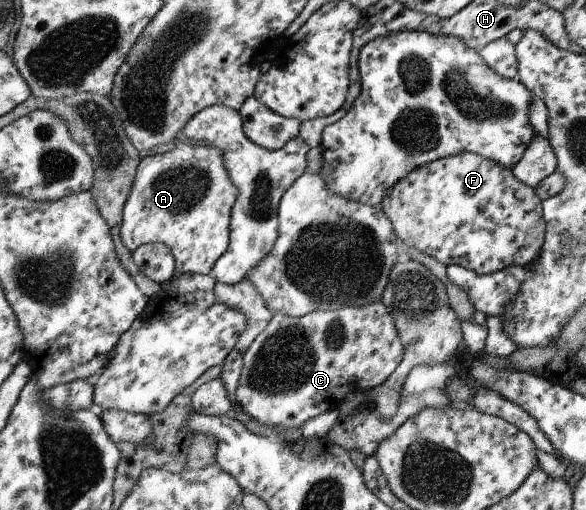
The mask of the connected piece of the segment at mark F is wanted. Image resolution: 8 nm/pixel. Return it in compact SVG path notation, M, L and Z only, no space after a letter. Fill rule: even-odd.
M462 152L458 155L444 157L432 163L422 165L421 168L413 169L408 176L402 177L398 184L388 193L381 201L380 207L385 210L390 221L393 222L393 228L396 230L399 239L408 247L414 247L418 251L422 251L428 257L434 257L436 261L449 266L456 264L465 266L466 269L479 274L491 274L512 267L512 265L520 265L530 271L532 265L536 264L541 259L543 248L545 247L545 236L547 235L548 223L544 213L544 201L538 197L536 189L526 185L525 182L518 181L513 170L502 166L499 162L492 161L488 157L482 157L481 154L472 152Z

